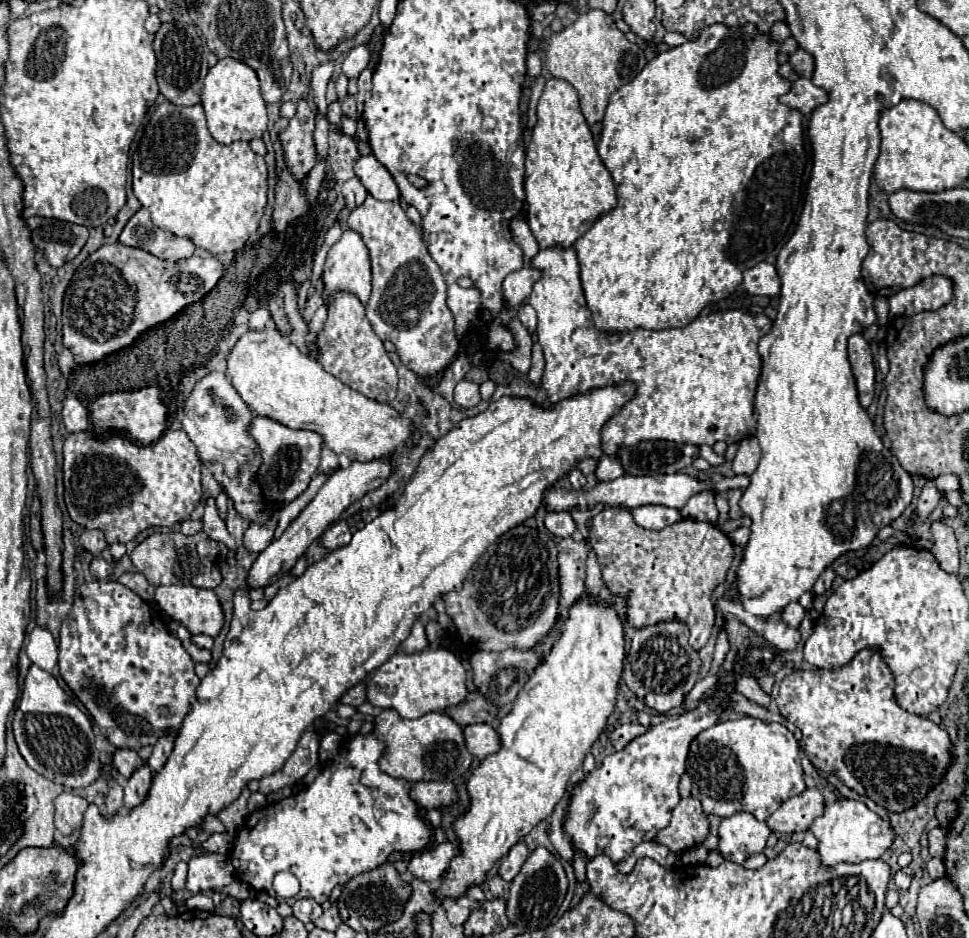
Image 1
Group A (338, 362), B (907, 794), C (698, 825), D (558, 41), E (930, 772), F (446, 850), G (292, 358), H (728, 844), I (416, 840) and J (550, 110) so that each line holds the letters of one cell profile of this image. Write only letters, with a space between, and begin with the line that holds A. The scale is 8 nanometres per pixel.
A
B E
C
D
F
G
H
I
J

